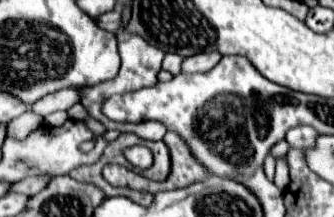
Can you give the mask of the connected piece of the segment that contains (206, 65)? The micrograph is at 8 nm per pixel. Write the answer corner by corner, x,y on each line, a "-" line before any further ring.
201,53
201,55
187,57
181,65
181,73
205,73
213,69
219,63
219,59
221,59
219,53

